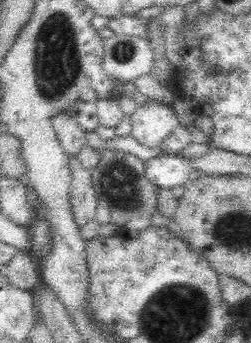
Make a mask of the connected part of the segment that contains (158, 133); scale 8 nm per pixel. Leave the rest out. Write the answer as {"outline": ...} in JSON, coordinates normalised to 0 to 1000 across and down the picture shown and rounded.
{"outline":[[[594,292],[570,306],[546,306],[514,341],[526,367],[518,397],[554,420],[610,434],[625,434],[637,414],[713,367],[705,329],[649,294]]]}

